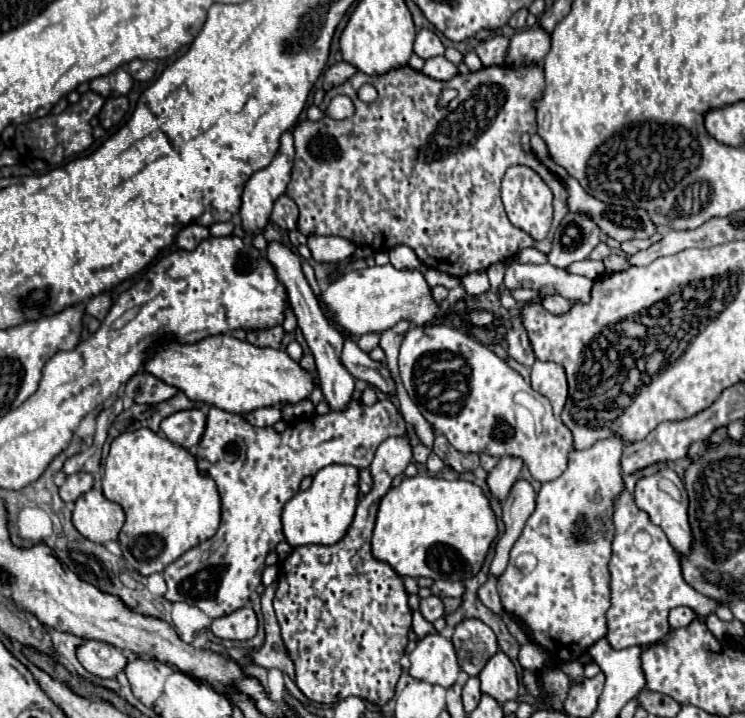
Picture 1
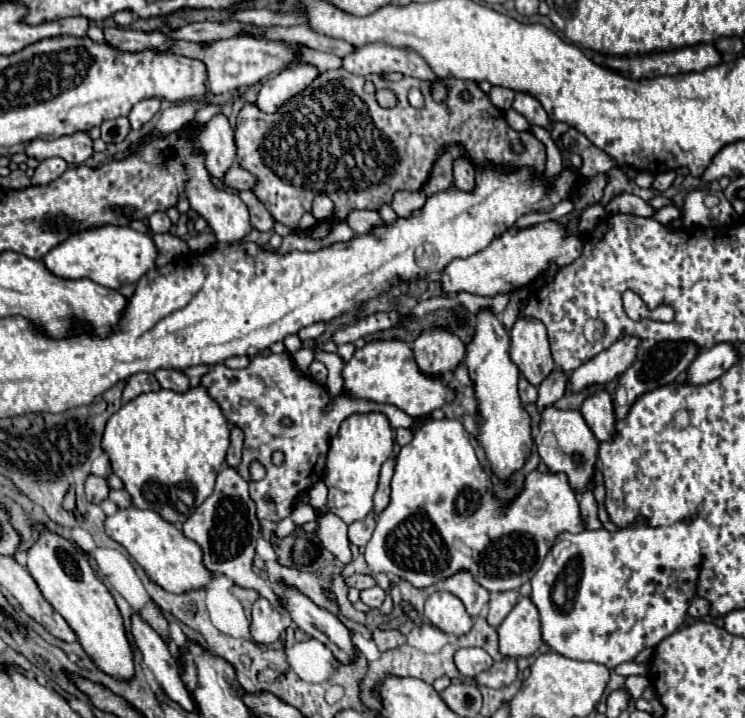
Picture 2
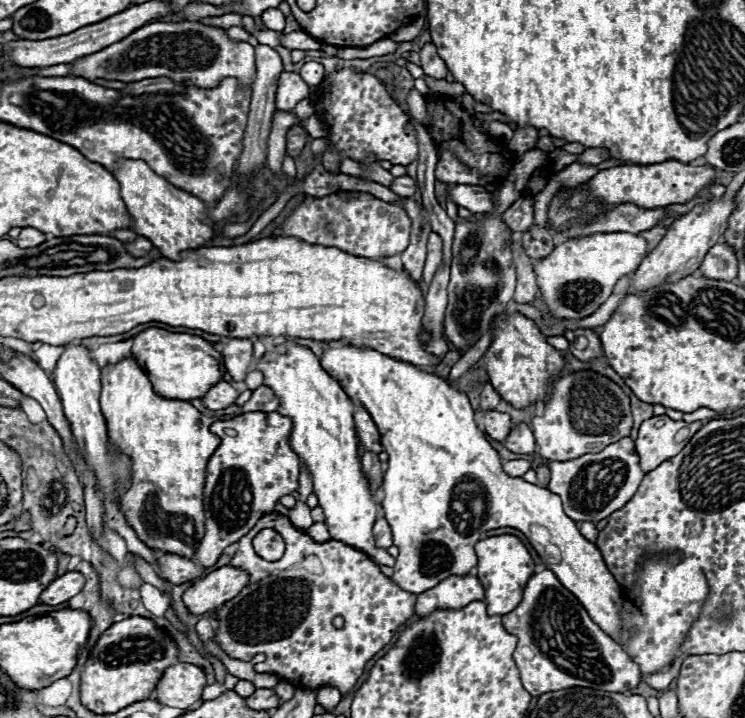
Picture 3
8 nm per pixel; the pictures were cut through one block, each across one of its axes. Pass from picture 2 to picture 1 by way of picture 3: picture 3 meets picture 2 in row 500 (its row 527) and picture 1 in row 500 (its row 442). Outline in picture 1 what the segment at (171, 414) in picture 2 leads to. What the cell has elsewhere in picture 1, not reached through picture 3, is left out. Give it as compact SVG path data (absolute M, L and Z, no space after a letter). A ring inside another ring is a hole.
M140 428L134 432L124 432L110 444L110 454L104 464L102 492L108 500L120 504L126 512L126 524L120 532L120 546L128 568L150 576L162 572L170 562L180 558L184 552L196 544L212 538L220 524L220 496L216 484L208 474L198 470L196 458L184 448L168 438L152 432L150 428Z

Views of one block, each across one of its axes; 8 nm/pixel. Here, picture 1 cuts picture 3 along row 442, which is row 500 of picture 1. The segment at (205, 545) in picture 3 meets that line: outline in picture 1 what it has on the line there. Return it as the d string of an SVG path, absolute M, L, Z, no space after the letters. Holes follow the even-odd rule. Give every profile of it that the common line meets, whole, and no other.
M390 398L378 400L372 406L366 406L360 400L350 400L346 410L342 412L330 410L325 415L315 414L311 419L299 420L292 426L288 426L284 432L270 432L270 426L256 428L248 424L240 414L230 414L212 406L208 412L206 430L202 434L202 440L196 446L196 458L198 458L200 470L210 474L218 486L218 494L222 502L220 528L216 530L212 538L190 548L178 560L166 566L164 576L166 576L168 590L164 598L170 602L194 604L210 618L220 618L242 608L250 600L252 590L256 590L256 586L262 580L266 554L274 552L276 546L284 540L280 516L282 516L284 504L298 492L302 478L314 476L320 468L334 462L352 464L356 468L368 468L374 458L376 448L388 436L406 436L406 434L408 434L406 422L398 406Z

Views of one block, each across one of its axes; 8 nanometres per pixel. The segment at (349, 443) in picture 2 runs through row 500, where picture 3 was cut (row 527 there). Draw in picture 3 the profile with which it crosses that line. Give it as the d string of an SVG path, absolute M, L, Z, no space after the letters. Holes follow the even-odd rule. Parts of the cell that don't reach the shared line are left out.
M282 342L274 346L272 352L266 352L258 362L258 370L264 374L264 386L272 388L278 398L276 412L292 420L290 448L312 474L314 494L326 514L332 540L340 540L384 566L394 566L394 558L374 544L372 526L376 522L376 500L362 476L352 420L354 404L348 394L340 388L338 380L320 366L310 348L294 342Z

